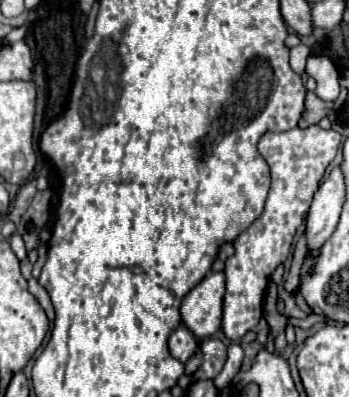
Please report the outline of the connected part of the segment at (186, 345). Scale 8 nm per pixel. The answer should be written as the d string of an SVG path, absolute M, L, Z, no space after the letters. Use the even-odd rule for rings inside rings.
M180 324L172 334L170 334L170 340L168 340L168 346L170 346L170 354L180 360L180 362L186 362L194 352L196 352L196 338L192 336L192 332Z

